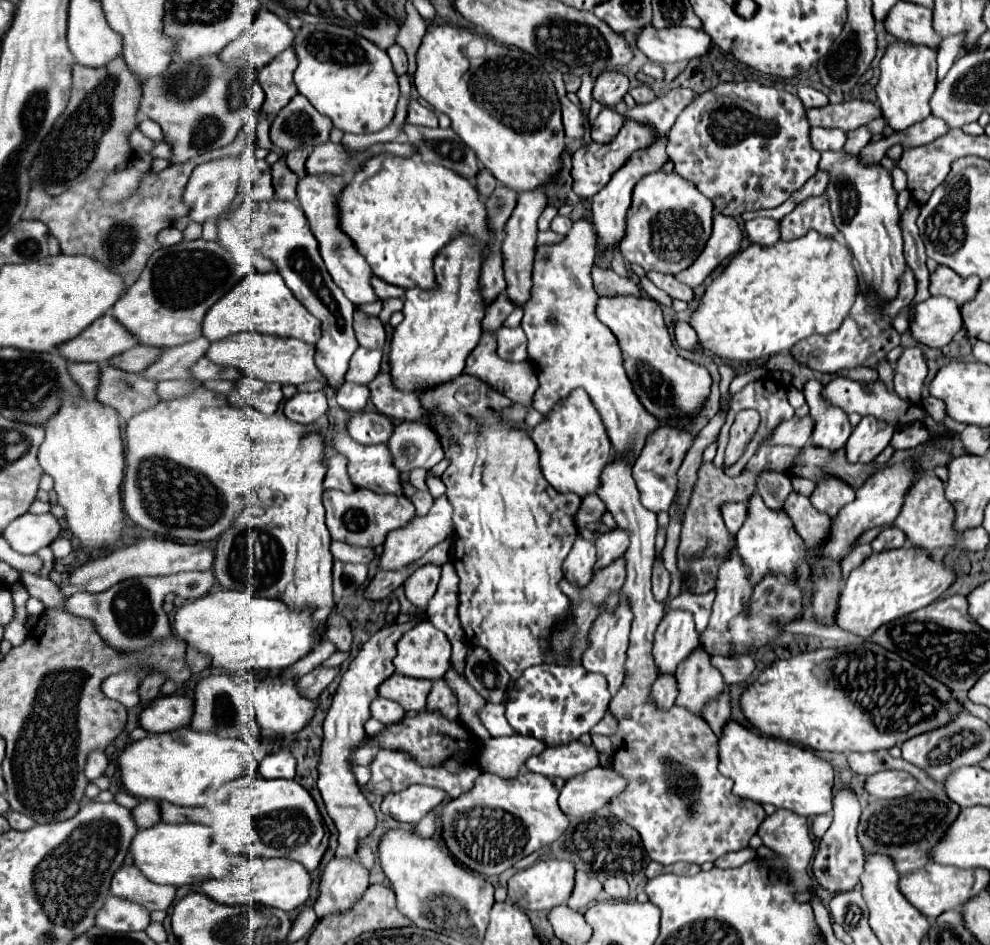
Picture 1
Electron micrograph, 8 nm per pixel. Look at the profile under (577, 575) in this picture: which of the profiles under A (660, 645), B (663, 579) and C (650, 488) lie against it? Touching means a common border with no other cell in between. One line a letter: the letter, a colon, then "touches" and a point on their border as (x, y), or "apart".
A: apart
B: apart
C: apart

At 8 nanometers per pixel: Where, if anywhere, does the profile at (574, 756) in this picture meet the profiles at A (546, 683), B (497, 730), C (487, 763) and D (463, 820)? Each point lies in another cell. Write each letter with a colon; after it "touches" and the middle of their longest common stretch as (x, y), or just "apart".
A: touches (563, 743)
B: apart
C: touches (532, 756)
D: touches (539, 774)

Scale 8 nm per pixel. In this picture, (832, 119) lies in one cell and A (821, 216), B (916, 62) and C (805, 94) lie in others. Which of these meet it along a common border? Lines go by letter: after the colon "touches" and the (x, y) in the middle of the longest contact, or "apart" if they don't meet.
A: apart
B: touches (879, 108)
C: touches (818, 106)

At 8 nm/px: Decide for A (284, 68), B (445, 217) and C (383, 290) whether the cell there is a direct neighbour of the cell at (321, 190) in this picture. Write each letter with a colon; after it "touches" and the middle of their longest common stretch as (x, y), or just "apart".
A: apart
B: touches (348, 234)
C: touches (373, 287)

